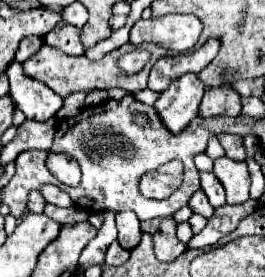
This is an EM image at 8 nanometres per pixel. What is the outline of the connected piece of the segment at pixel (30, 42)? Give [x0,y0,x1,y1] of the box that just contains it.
[16,36,44,62]

